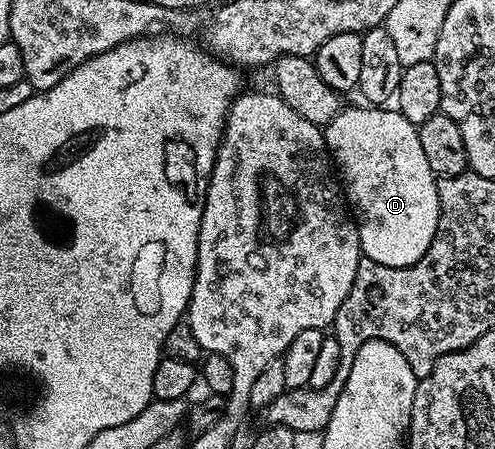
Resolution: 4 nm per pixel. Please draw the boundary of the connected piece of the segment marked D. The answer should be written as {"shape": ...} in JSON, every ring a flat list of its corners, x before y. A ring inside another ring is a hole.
{"shape":[[382,105,361,106,343,106,338,115,325,124,326,150,330,152,333,166,340,176,349,206,362,214,358,223,358,236,362,242,363,256,380,265,410,267,420,261,424,253,428,253,428,245,432,245,432,237,436,237,440,213,438,179,432,165,428,165,428,157,424,157,415,124,409,123,396,109,387,109]]}

